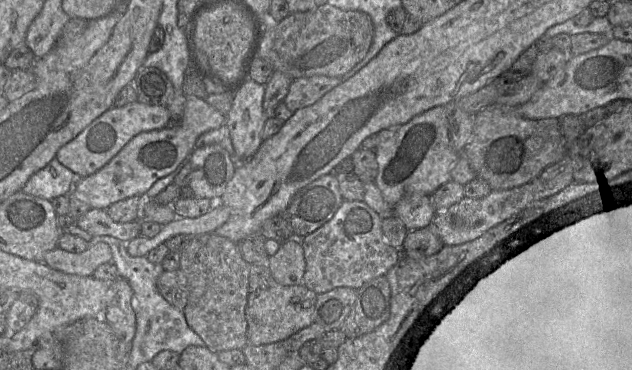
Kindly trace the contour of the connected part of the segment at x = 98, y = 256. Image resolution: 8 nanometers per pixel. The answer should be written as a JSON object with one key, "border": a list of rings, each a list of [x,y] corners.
{"border":[[[104,242],[89,243],[84,252],[77,254],[56,247],[45,254],[42,262],[60,272],[87,277],[92,276],[101,264],[112,262],[112,252]]]}

